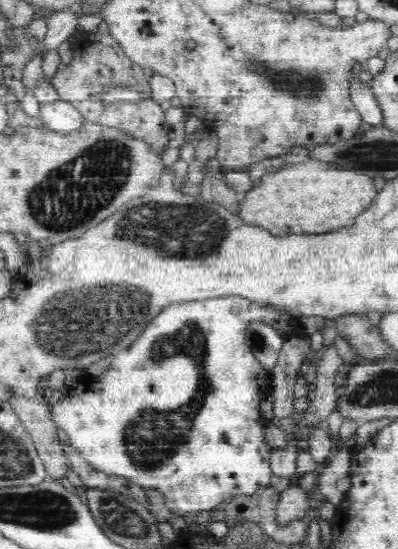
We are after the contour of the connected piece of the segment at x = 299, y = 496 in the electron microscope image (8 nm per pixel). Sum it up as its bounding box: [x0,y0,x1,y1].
[275,477,313,527]

